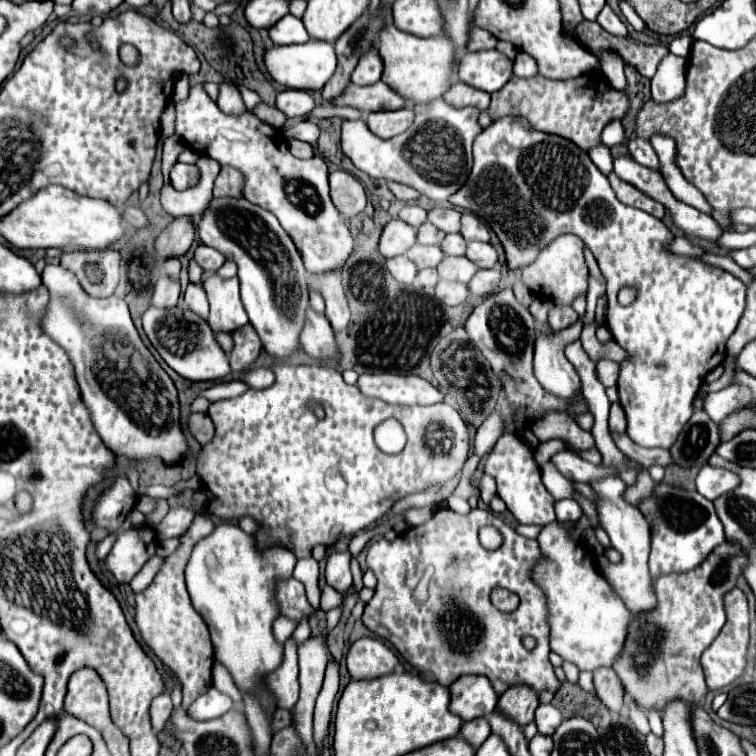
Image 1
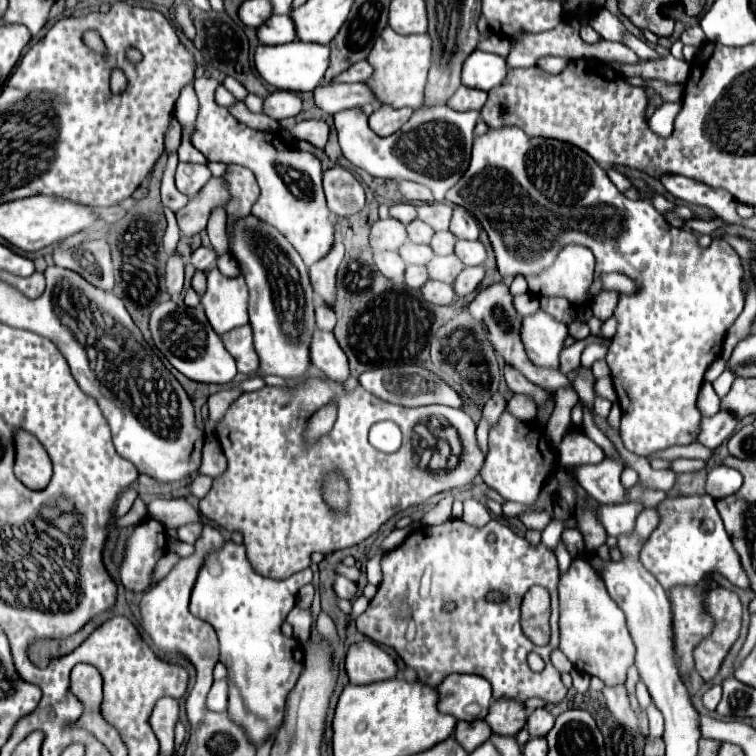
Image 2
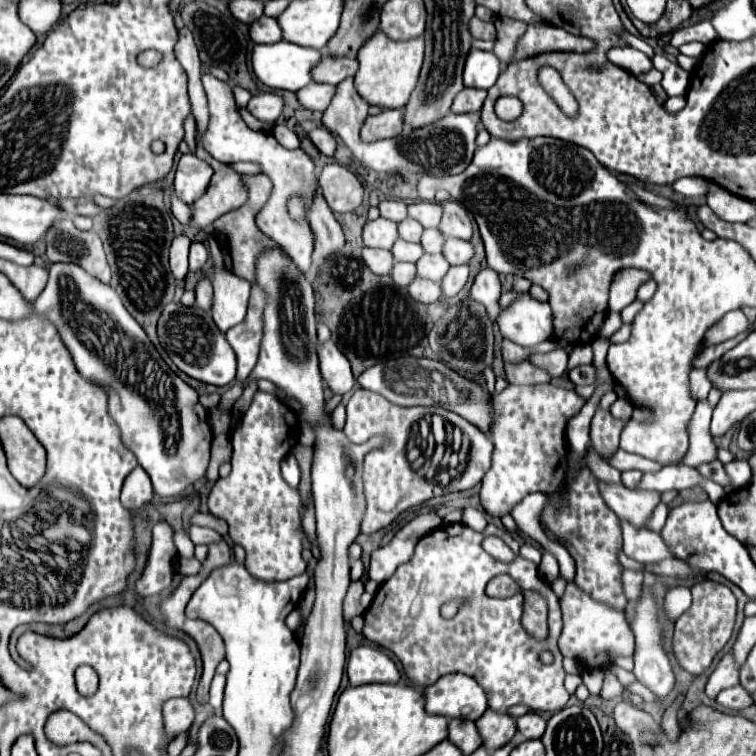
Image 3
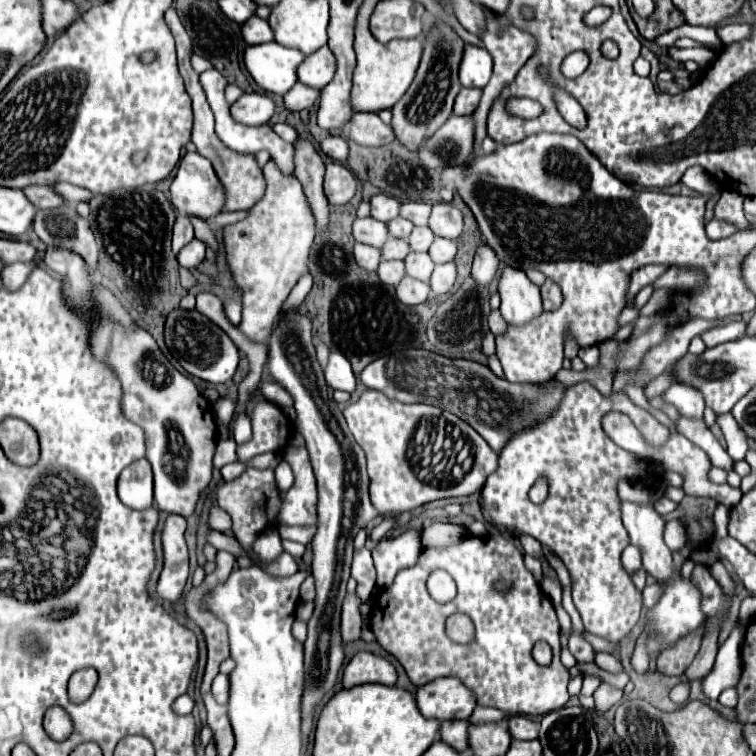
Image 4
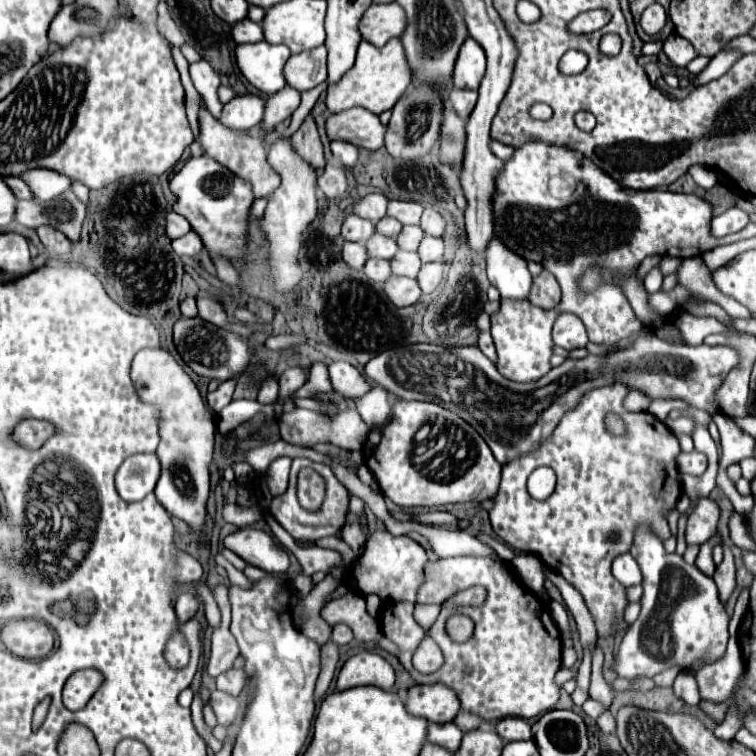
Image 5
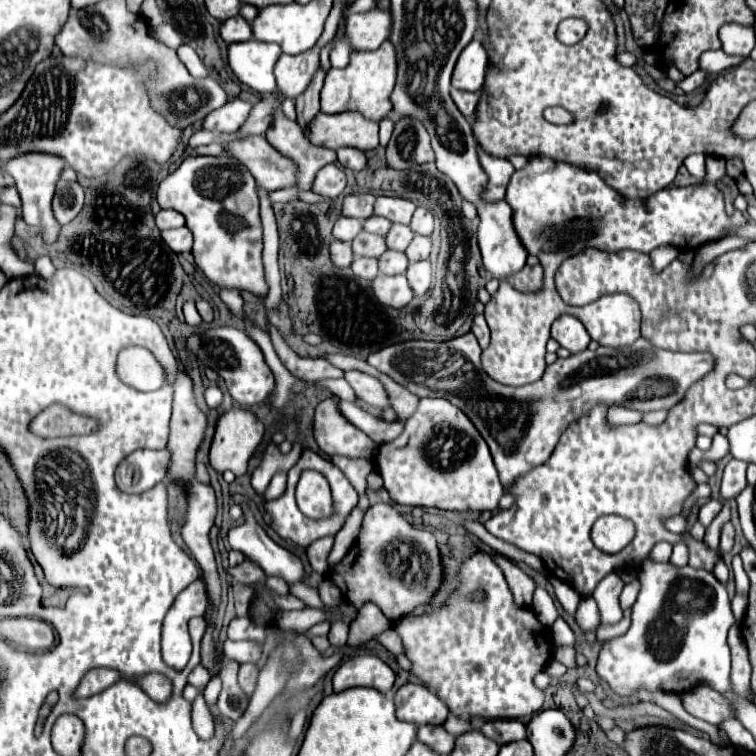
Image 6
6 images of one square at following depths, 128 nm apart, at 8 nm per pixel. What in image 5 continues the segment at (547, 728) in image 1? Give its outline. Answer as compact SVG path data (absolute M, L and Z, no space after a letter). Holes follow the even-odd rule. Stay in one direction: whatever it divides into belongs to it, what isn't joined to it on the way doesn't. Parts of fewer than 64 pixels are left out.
M504 718L496 724L494 730L506 742L532 740L532 726L526 720L520 720L520 718Z

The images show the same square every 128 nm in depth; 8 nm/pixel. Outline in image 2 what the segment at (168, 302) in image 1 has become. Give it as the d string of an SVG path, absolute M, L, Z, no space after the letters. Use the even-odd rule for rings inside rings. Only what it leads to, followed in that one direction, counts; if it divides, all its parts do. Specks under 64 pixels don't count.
M180 252L170 254L166 264L166 288L170 294L180 294L184 286L184 256Z

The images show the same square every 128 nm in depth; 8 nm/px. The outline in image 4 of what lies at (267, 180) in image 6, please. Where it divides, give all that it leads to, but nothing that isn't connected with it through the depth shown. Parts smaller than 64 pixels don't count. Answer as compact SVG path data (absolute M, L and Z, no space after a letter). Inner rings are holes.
M168 18L168 26L174 34L174 40L176 40L176 52L178 52L178 66L180 66L180 74L184 78L184 86L186 86L186 92L190 94L192 98L192 110L194 110L194 130L192 130L192 142L196 144L198 148L198 154L206 156L216 174L220 176L224 188L226 188L226 210L246 210L246 208L252 208L262 196L264 196L264 190L266 190L266 182L264 182L264 174L262 174L262 168L258 166L256 158L252 154L238 154L230 148L226 148L220 138L216 136L214 132L214 116L212 116L212 110L206 102L206 96L204 96L204 90L198 82L198 72L192 70L190 66L190 56L192 56L192 42L184 30L184 26L180 24L178 18Z

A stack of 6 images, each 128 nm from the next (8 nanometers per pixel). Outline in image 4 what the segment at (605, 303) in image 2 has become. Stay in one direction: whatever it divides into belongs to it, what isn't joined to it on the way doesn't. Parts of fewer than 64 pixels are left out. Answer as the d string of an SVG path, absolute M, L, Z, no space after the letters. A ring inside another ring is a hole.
M647 265L643 268L637 269L630 277L630 285L626 300L631 299L632 294L637 294L644 286L652 284L656 281L665 271L664 265Z

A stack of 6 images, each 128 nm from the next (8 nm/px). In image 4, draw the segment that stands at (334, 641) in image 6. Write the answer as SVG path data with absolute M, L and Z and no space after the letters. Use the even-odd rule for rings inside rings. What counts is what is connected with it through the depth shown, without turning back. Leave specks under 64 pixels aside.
M346 594L344 604L342 604L342 642L354 642L360 638L362 632L362 620L358 612L360 600L356 594Z

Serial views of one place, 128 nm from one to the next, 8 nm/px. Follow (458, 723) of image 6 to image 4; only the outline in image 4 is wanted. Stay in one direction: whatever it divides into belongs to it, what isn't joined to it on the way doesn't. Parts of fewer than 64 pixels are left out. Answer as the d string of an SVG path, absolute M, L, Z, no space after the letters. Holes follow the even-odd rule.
M476 706L476 710L472 712L472 716L468 718L470 724L480 724L480 722L500 722L504 720L506 714L494 708L484 708L484 706Z

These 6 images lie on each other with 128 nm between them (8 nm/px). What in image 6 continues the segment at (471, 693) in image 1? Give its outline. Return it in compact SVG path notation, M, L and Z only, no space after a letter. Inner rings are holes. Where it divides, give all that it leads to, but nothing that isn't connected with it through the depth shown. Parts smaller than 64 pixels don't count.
M404 684L396 692L396 718L412 724L444 724L448 706L422 684Z

